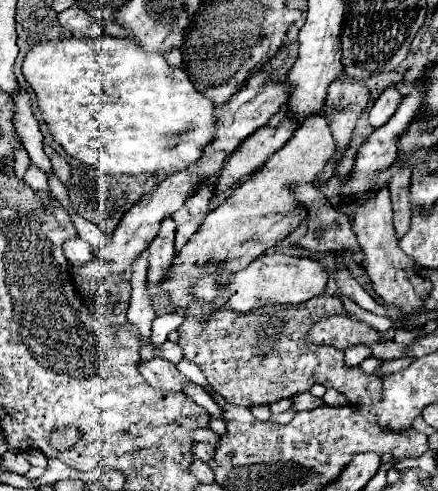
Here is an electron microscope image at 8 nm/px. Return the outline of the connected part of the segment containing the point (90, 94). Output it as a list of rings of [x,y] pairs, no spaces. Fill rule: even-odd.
[[[102,35],[102,37],[96,37],[96,39],[64,39],[64,41],[48,41],[48,43],[38,43],[34,45],[34,49],[26,55],[24,59],[24,65],[22,65],[22,71],[24,71],[24,77],[26,81],[30,83],[30,87],[34,89],[36,93],[36,99],[38,99],[38,107],[42,111],[42,117],[44,121],[48,123],[48,129],[52,133],[52,137],[56,139],[56,143],[62,145],[62,149],[80,159],[82,163],[88,163],[92,167],[96,167],[98,171],[102,173],[108,173],[108,175],[138,175],[138,173],[146,173],[146,175],[154,175],[154,173],[164,173],[164,175],[170,175],[174,171],[182,171],[190,165],[194,165],[204,147],[214,139],[216,135],[216,123],[214,123],[214,103],[204,97],[202,93],[198,93],[194,89],[194,85],[190,83],[188,75],[184,69],[180,67],[170,67],[164,57],[160,53],[152,53],[152,51],[146,51],[142,49],[142,45],[134,43],[132,39],[116,39],[116,37],[108,37],[108,35]],[[170,139],[180,139],[180,143],[176,147],[168,147],[168,141]]]

